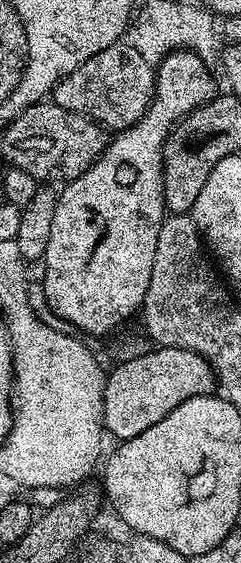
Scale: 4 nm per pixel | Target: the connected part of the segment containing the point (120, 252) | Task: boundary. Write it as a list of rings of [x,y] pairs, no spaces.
[[[172,51],[157,64],[155,72],[155,98],[147,112],[132,127],[118,132],[108,142],[103,154],[81,177],[66,180],[63,192],[58,192],[53,209],[53,230],[49,233],[49,245],[45,249],[41,266],[43,271],[43,295],[47,303],[67,323],[88,331],[91,335],[103,335],[123,323],[143,306],[143,298],[149,289],[149,277],[153,277],[153,256],[157,253],[157,233],[165,218],[163,205],[163,143],[167,134],[179,120],[196,111],[215,98],[217,88],[211,76],[208,60],[195,51]]]

